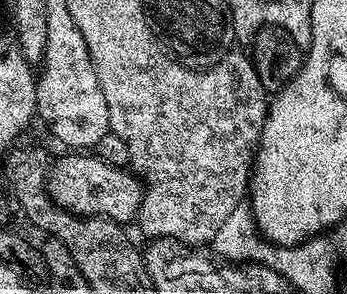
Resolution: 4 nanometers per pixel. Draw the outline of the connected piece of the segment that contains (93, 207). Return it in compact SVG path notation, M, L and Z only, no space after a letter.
M63 154L59 161L50 165L46 190L51 203L75 216L104 216L127 226L138 217L143 201L144 185L134 171L109 166L94 154Z

